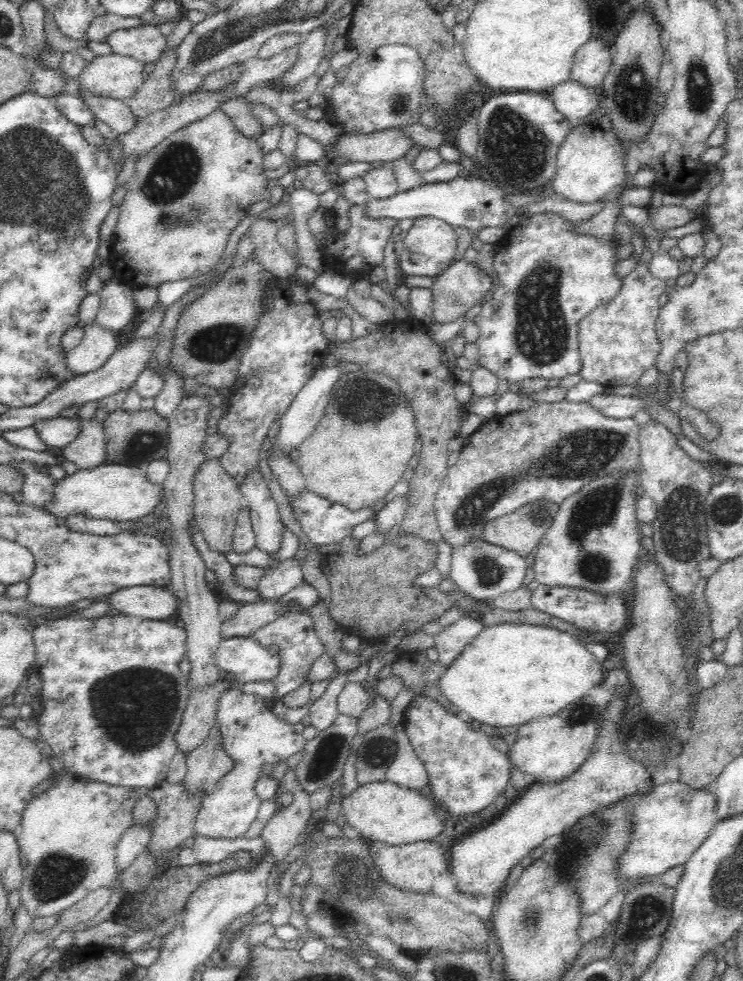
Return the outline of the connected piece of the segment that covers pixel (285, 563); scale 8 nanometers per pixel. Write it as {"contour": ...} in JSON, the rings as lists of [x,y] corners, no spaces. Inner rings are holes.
{"contour":[[[292,557],[277,562],[272,570],[262,574],[256,591],[258,591],[258,598],[280,598],[302,582],[301,561]]]}

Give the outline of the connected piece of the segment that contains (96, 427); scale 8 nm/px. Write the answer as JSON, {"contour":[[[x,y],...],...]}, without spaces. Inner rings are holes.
{"contour":[[[97,410],[91,420],[79,418],[78,437],[57,452],[79,469],[92,469],[103,465],[107,458],[104,422],[108,413]]]}

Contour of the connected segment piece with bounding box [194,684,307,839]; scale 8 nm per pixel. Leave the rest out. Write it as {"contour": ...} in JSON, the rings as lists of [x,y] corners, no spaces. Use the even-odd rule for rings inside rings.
{"contour":[[[228,684],[228,687],[218,696],[218,706],[216,706],[216,720],[214,725],[218,725],[220,735],[222,735],[222,747],[224,751],[232,757],[234,766],[232,770],[225,774],[214,786],[212,792],[201,800],[200,810],[194,824],[195,834],[214,839],[235,839],[240,838],[252,823],[256,820],[258,808],[263,801],[256,792],[257,780],[263,775],[262,767],[277,765],[280,761],[286,761],[292,755],[303,752],[306,739],[302,733],[294,731],[294,724],[290,724],[283,717],[274,713],[272,705],[266,704],[265,700],[253,694],[246,694],[236,688],[235,684]]]}

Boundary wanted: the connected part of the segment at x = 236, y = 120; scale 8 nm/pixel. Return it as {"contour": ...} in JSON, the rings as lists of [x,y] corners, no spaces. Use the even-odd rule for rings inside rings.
{"contour":[[[230,96],[230,98],[226,98],[224,102],[220,102],[220,104],[218,104],[218,109],[224,112],[226,116],[230,117],[232,124],[236,127],[236,131],[238,131],[240,135],[244,135],[246,139],[257,140],[257,138],[262,136],[262,133],[268,128],[268,126],[264,126],[261,123],[260,118],[251,113],[253,103],[250,102],[250,100],[248,100],[245,96]]]}

